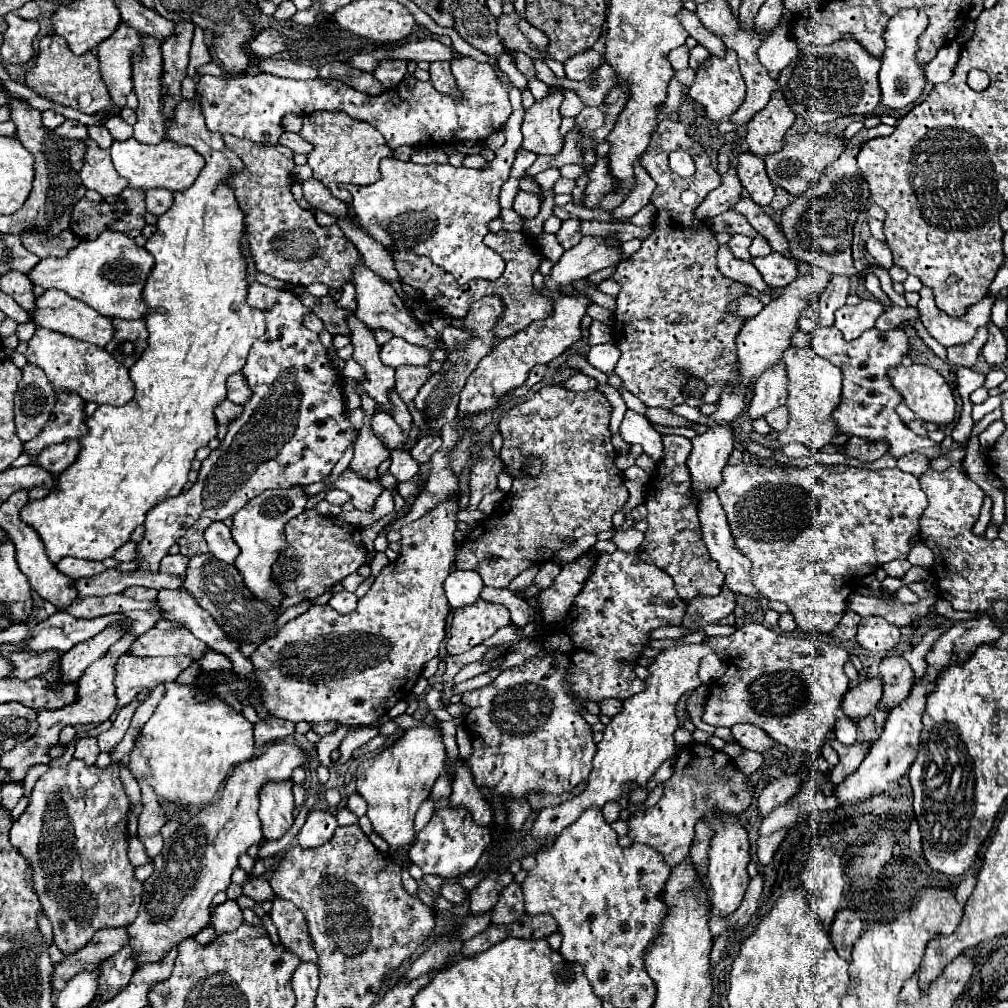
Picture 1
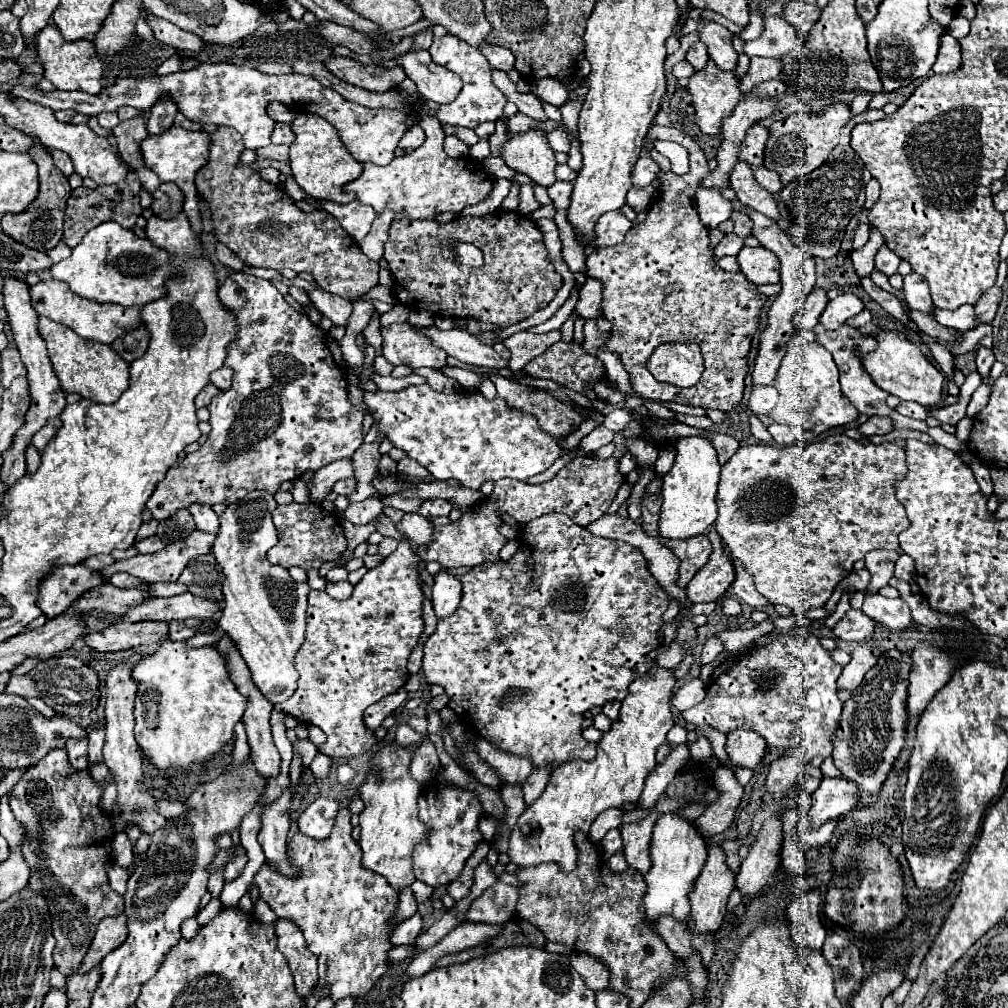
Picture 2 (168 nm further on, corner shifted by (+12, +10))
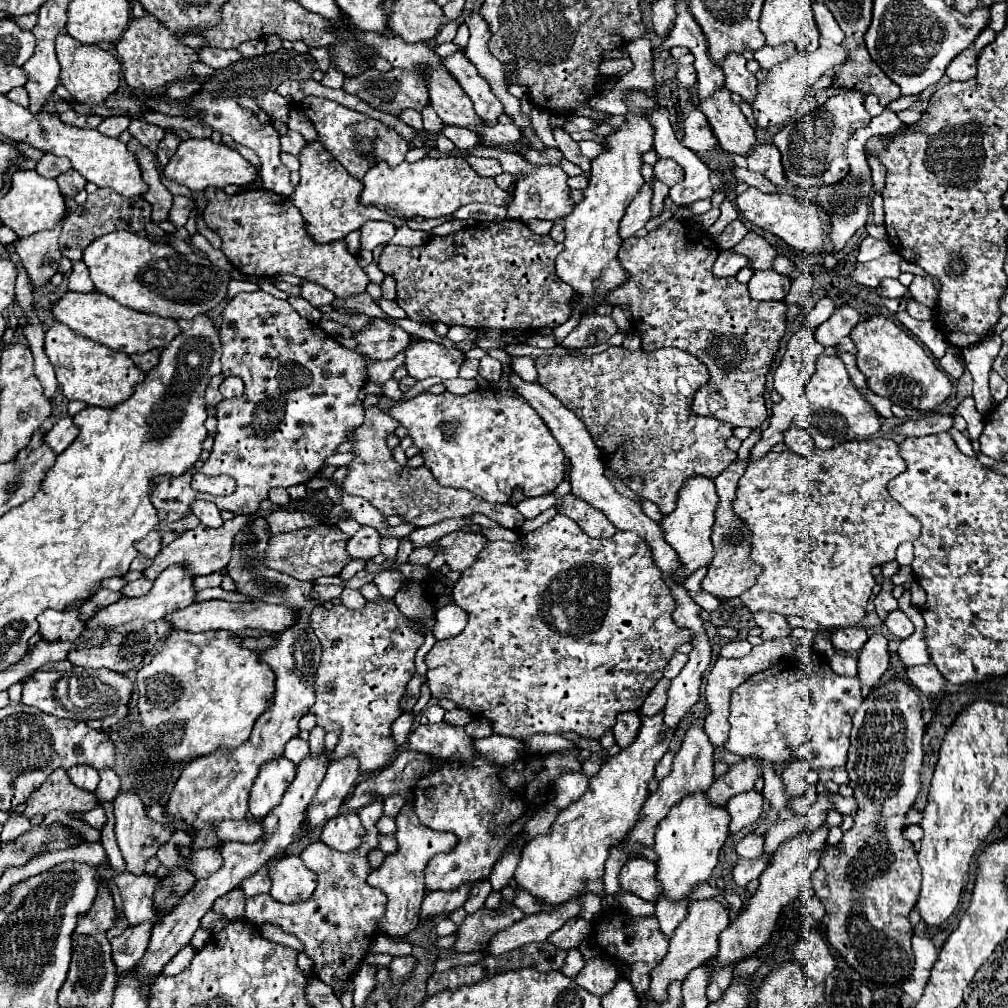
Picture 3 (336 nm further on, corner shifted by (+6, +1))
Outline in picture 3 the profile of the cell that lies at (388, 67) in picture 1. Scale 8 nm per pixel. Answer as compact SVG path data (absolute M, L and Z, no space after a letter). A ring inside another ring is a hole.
M448 22L448 24L444 24L442 26L442 30L438 32L438 36L436 36L436 42L438 44L444 44L444 42L452 42L452 38L454 38L454 34L456 34L456 28L460 26L460 22Z

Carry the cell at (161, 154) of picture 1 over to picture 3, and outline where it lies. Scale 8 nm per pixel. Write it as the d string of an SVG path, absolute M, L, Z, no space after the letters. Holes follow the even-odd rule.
M196 138L182 140L178 144L176 154L172 156L172 160L168 160L168 164L162 168L162 172L168 180L178 182L182 186L188 186L192 192L204 190L208 186L224 188L228 184L238 184L238 186L252 184L256 174L258 174L258 170L250 162L246 162L240 156L240 152L236 152L234 148L228 148L224 144L216 144L210 138L206 138L206 140L196 140Z

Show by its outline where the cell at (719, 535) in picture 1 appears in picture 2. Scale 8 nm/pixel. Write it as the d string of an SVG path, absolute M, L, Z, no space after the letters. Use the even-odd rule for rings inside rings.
M734 559L734 567L736 567L736 579L732 583L732 593L736 593L752 609L764 611L768 607L766 597L758 595L754 581L750 579L750 575L746 575L746 571L742 571L742 563L738 563L738 559Z

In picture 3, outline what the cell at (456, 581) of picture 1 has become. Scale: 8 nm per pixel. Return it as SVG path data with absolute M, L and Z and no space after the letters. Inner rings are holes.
M454 602L444 604L444 608L436 610L436 626L434 626L436 640L444 640L460 634L466 628L466 622L468 622L468 614L460 610L458 604Z

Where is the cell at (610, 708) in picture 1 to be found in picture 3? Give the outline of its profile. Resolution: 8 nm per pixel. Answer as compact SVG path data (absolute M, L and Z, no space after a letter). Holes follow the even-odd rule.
M624 712L624 714L620 714L618 720L616 720L616 726L614 726L616 744L620 748L626 748L628 744L632 744L632 740L638 734L638 728L640 728L640 718L638 718L636 712Z

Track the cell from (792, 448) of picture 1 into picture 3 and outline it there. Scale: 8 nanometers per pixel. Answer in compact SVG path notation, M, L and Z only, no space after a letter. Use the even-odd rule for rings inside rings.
M788 428L784 434L784 444L788 450L798 452L798 454L810 454L814 450L812 436L800 428Z

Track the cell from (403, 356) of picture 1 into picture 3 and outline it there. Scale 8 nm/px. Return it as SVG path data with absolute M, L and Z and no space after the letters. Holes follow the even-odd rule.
M412 340L404 350L404 366L408 374L416 380L424 380L428 376L438 376L442 380L456 378L458 368L464 362L464 354L454 348L446 348L442 344L430 340Z

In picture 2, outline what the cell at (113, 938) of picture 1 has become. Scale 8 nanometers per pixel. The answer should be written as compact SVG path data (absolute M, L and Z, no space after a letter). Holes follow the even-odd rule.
M118 915L118 917L106 917L102 919L102 923L98 923L94 941L90 945L90 951L80 967L80 973L98 967L102 963L102 959L114 951L116 947L120 947L124 943L124 939L128 937L126 931L126 915Z

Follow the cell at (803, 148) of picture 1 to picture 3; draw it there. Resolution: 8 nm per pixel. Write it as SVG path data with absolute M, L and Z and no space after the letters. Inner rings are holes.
M846 92L830 98L824 106L804 116L802 120L786 124L774 136L774 146L782 154L786 180L800 188L818 188L822 184L840 182L848 172L848 162L846 162L848 136L854 130L868 126L868 122L870 122L870 114L864 108L864 94Z

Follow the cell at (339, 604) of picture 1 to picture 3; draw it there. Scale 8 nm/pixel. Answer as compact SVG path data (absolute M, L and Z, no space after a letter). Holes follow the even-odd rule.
M344 588L342 594L340 594L340 602L346 606L346 608L352 608L352 610L358 610L366 604L364 596L358 592L358 590L352 590L352 588Z

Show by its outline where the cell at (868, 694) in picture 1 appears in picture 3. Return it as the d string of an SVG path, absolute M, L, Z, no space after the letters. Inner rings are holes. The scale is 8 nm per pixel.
M872 634L858 656L858 680L864 686L874 686L888 670L888 642L882 634Z

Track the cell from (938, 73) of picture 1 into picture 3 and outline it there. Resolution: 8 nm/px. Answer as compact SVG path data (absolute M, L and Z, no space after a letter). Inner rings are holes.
M966 48L964 52L960 52L956 56L956 60L952 60L952 64L946 68L946 76L950 80L960 80L960 82L966 82L966 80L972 80L976 76L976 48Z

